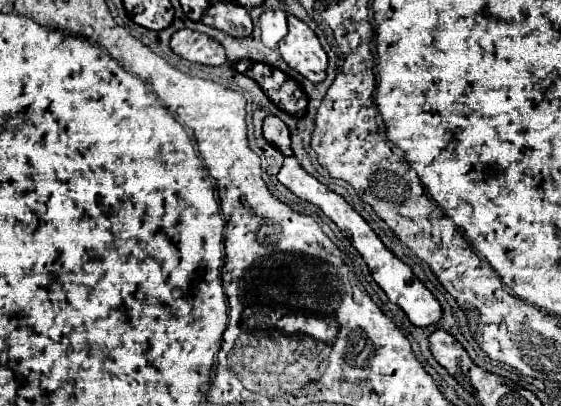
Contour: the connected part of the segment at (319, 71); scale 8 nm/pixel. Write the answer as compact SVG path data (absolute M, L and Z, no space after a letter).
M294 20L294 24L290 22L286 38L278 44L278 52L292 70L300 72L310 82L322 82L326 78L328 56L314 30L302 20Z

